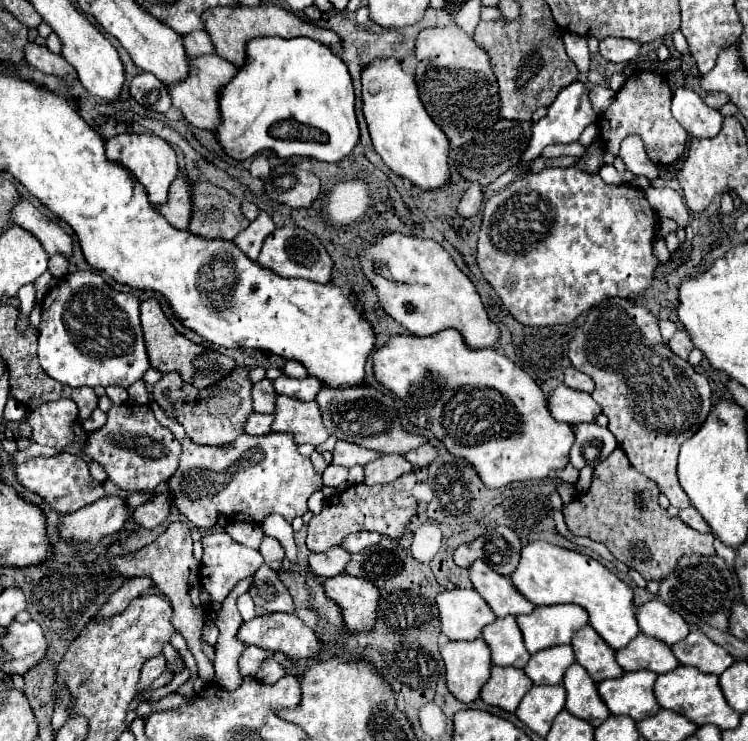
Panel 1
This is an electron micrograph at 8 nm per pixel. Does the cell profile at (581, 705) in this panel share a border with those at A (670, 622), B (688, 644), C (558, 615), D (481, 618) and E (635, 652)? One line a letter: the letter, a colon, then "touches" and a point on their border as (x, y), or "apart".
A: apart
B: apart
C: apart
D: apart
E: apart

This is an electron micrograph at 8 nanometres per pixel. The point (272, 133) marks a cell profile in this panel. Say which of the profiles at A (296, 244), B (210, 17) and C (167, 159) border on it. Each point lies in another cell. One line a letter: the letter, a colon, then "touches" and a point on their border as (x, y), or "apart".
A: apart
B: touches (285, 38)
C: apart

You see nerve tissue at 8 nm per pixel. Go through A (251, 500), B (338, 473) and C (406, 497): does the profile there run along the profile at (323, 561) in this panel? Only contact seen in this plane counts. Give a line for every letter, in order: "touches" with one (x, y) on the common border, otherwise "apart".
A: apart
B: apart
C: touches (326, 550)

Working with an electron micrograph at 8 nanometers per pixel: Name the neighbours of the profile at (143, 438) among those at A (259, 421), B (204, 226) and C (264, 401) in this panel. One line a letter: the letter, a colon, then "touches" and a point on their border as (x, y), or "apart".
A: apart
B: apart
C: apart

